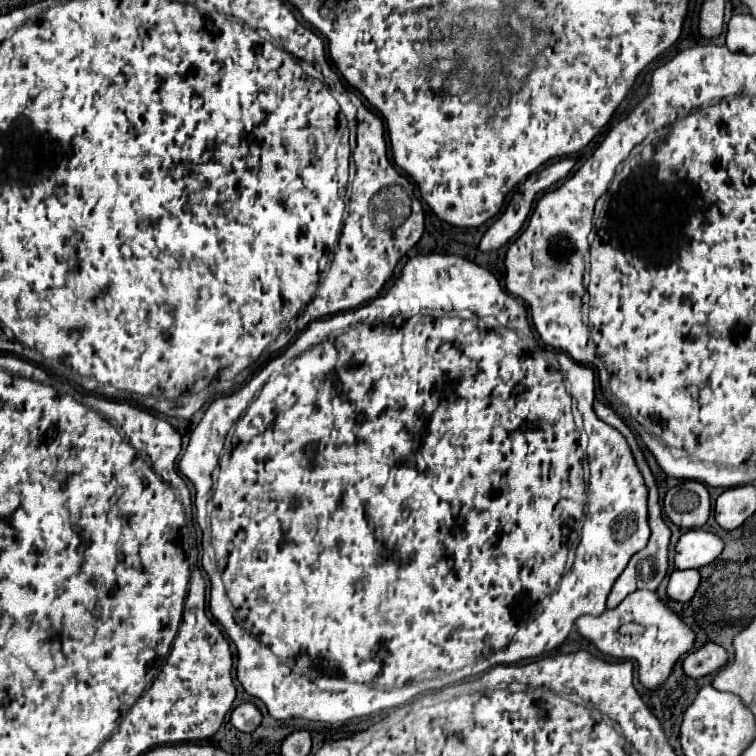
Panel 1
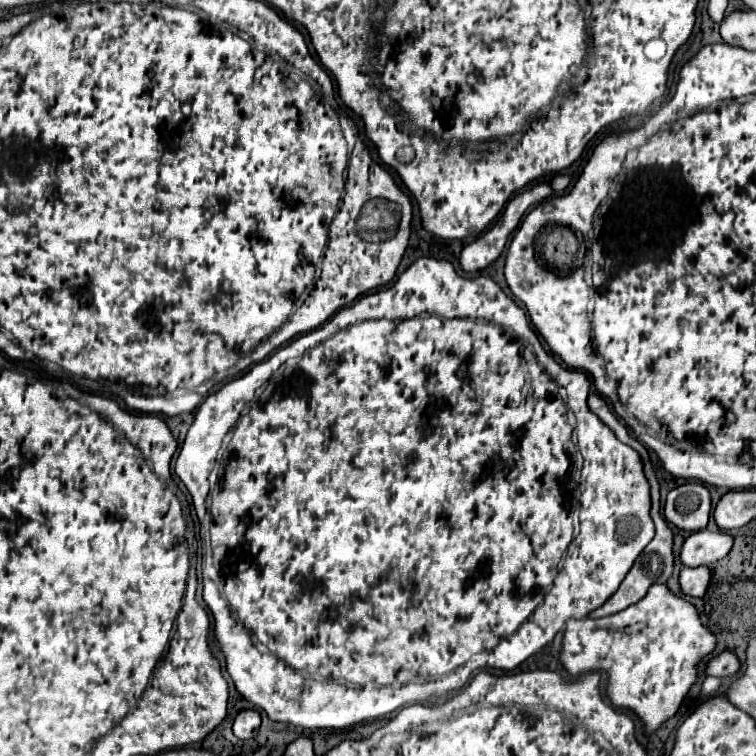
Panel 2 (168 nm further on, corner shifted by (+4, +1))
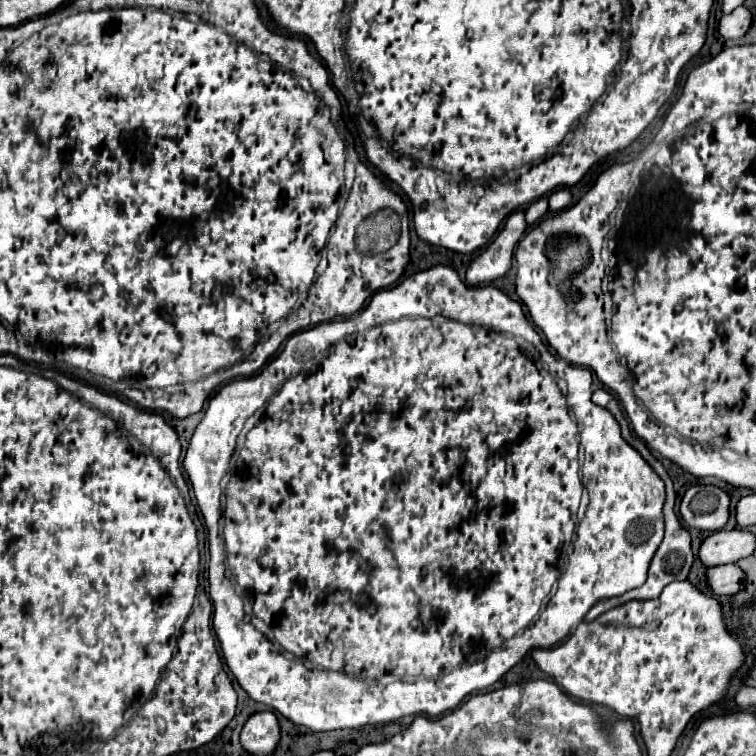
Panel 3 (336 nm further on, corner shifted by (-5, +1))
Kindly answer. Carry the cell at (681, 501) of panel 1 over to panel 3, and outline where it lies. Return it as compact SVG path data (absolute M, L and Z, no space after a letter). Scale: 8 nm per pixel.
M691 486L681 500L681 518L697 530L721 530L729 520L731 498L717 486Z

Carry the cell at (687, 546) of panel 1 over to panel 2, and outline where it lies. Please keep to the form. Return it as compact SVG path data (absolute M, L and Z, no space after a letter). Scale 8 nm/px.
M698 530L690 534L680 550L680 560L684 566L712 566L722 560L732 548L732 536L726 532Z

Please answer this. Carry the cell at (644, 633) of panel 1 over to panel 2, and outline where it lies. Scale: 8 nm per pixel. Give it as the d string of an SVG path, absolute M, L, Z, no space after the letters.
M654 584L650 586L650 590L642 600L638 600L636 604L630 604L626 610L618 614L598 618L598 620L594 618L568 620L560 662L570 672L570 676L578 676L590 670L608 672L610 676L608 696L614 702L614 706L634 710L646 724L646 732L654 732L664 720L672 718L678 712L688 688L696 680L696 664L700 662L700 658L710 654L714 646L716 646L716 638L702 626L696 608L690 602L674 596L666 586Z

